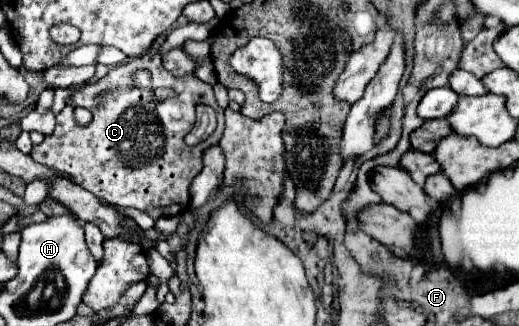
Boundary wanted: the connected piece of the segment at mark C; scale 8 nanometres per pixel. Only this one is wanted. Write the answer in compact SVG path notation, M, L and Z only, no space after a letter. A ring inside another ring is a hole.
M142 54L132 58L128 64L112 68L104 78L96 82L88 82L84 88L76 90L70 96L70 102L64 110L56 116L56 130L52 136L46 136L40 146L34 146L32 158L38 164L44 164L60 174L66 174L74 184L82 186L84 190L92 192L100 200L108 204L122 206L122 208L136 208L152 218L160 216L176 216L184 212L190 204L190 184L194 176L202 170L202 154L206 148L216 146L222 138L224 130L224 110L216 104L214 92L210 84L204 84L196 76L182 76L174 78L170 72L164 72L160 54ZM136 70L148 70L152 76L150 88L136 86L130 76ZM168 86L174 88L180 96L198 96L202 104L208 104L218 114L218 130L200 146L188 146L184 138L166 138L160 128L160 122L154 116L154 96L152 90ZM102 92L104 100L98 102ZM82 106L88 108L94 118L90 126L80 128L74 122L74 108Z

